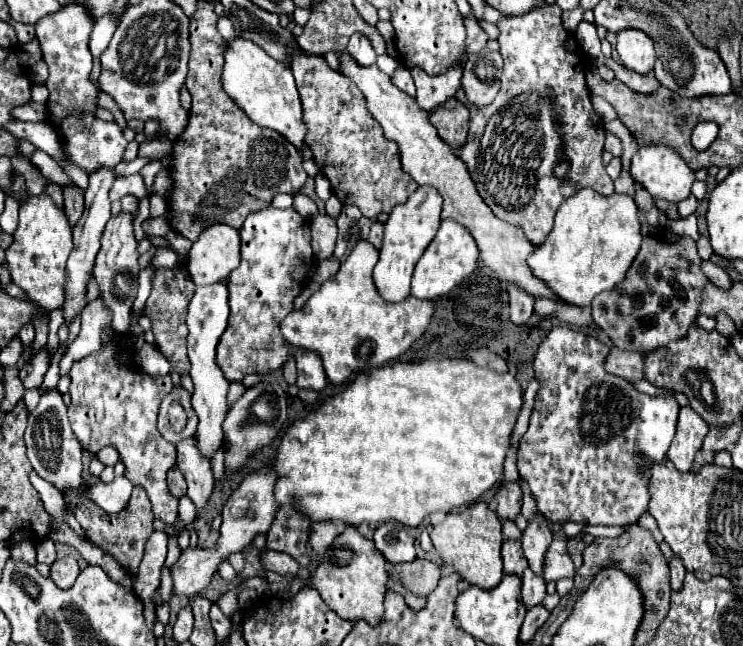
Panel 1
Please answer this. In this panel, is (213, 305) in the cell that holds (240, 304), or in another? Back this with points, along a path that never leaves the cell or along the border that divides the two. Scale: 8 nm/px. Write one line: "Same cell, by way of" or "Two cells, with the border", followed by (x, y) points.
Two cells, with the border (226, 283), (230, 313), (227, 328), (216, 348), (216, 362), (225, 374), (225, 377), (230, 381), (230, 384)

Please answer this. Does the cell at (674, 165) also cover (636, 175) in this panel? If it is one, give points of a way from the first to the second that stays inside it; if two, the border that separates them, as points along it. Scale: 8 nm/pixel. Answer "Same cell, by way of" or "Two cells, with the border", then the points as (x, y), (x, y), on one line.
Same cell, by way of (658, 173), (646, 177)

